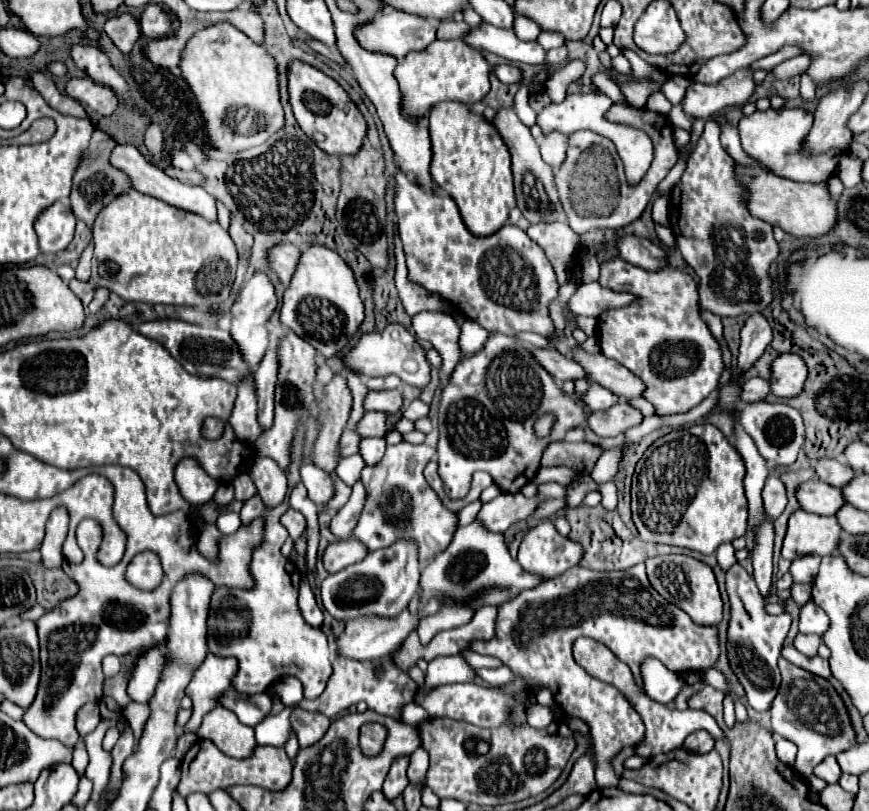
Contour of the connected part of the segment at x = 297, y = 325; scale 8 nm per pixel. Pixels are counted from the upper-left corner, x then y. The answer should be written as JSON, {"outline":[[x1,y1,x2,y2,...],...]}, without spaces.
{"outline":[[311,244,303,250,295,278,283,294,283,306,279,310,281,324,291,328,297,336,303,336,325,358,333,358,341,352,359,330,365,314,359,298,359,288,349,264,333,250]]}

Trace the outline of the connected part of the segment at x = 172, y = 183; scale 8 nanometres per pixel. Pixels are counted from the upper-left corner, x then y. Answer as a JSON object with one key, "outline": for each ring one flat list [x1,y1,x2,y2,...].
{"outline":[[117,146,115,152,111,154,111,164,117,164,115,168,127,172,135,190,149,194,153,198,159,198,159,200,175,206,175,208,185,210,185,212,193,212,193,214,197,214,209,222,217,222,217,200,215,200,215,196,205,192,205,188,201,188,201,186,191,186,191,184,185,184,185,182,179,182,179,180,167,176,163,168,145,160,145,156,135,146]]}

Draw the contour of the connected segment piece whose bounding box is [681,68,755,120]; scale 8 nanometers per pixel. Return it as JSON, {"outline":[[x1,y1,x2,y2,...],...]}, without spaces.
{"outline":[[745,68,743,72,737,72,735,76,721,80,719,86,701,84,693,80,685,92,681,106,689,118,707,120,725,110,727,106,745,104,753,90,755,90,753,74]]}

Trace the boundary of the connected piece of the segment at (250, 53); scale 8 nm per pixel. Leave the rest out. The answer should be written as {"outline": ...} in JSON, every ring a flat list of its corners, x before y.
{"outline":[[215,24,197,32,181,56,181,72,203,112,209,144,217,150,245,150,263,144,285,126,279,100,275,58,231,24]]}

